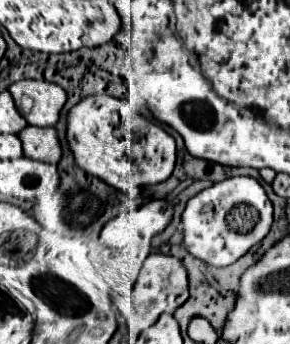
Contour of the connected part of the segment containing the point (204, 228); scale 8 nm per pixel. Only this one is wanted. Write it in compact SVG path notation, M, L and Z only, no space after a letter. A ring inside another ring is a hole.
M231 177L211 185L209 189L203 189L201 193L197 193L193 199L187 201L187 207L181 217L183 245L193 257L215 267L225 267L237 261L241 255L245 255L253 245L257 245L269 233L271 223L273 223L273 205L265 195L265 189L259 185L259 181L251 177ZM239 203L249 203L257 209L257 213L261 213L261 221L257 221L253 233L233 233L233 230L225 225L225 215L229 213L229 209L233 209L233 205Z

